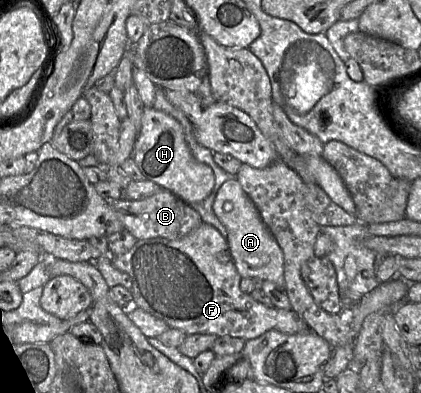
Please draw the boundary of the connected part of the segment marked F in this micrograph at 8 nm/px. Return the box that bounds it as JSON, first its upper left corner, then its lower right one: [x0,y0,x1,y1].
[112,223,310,340]

